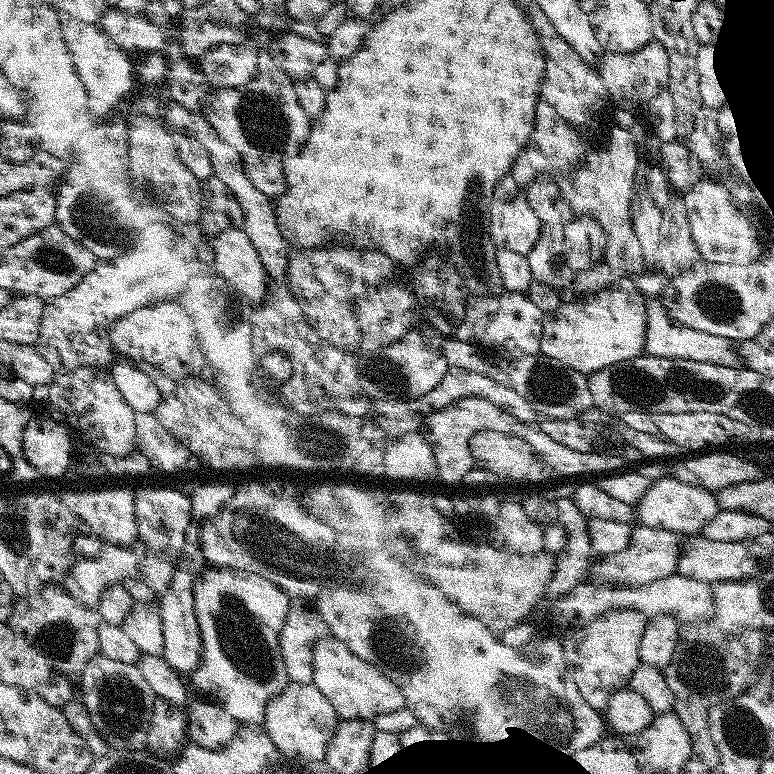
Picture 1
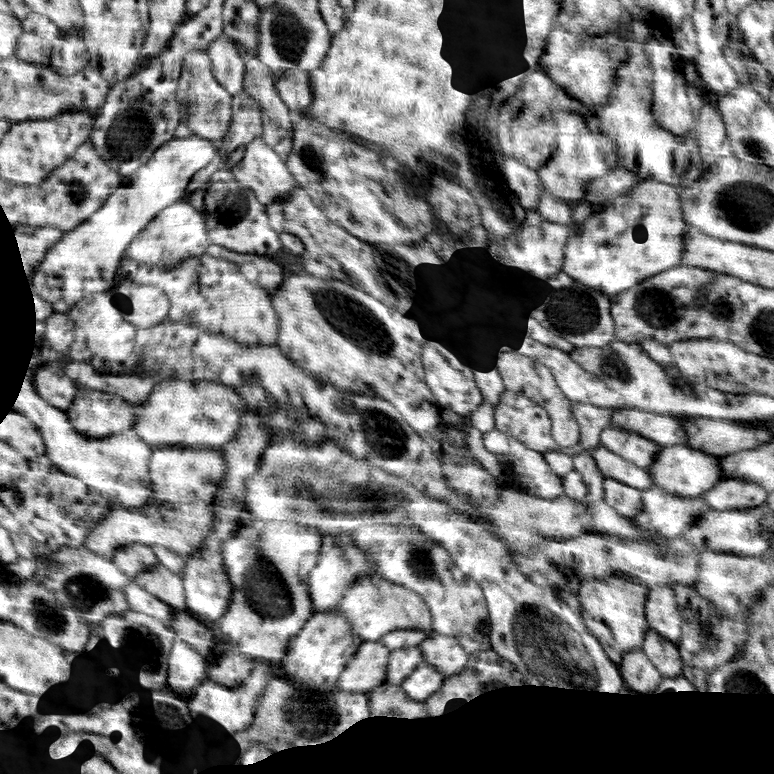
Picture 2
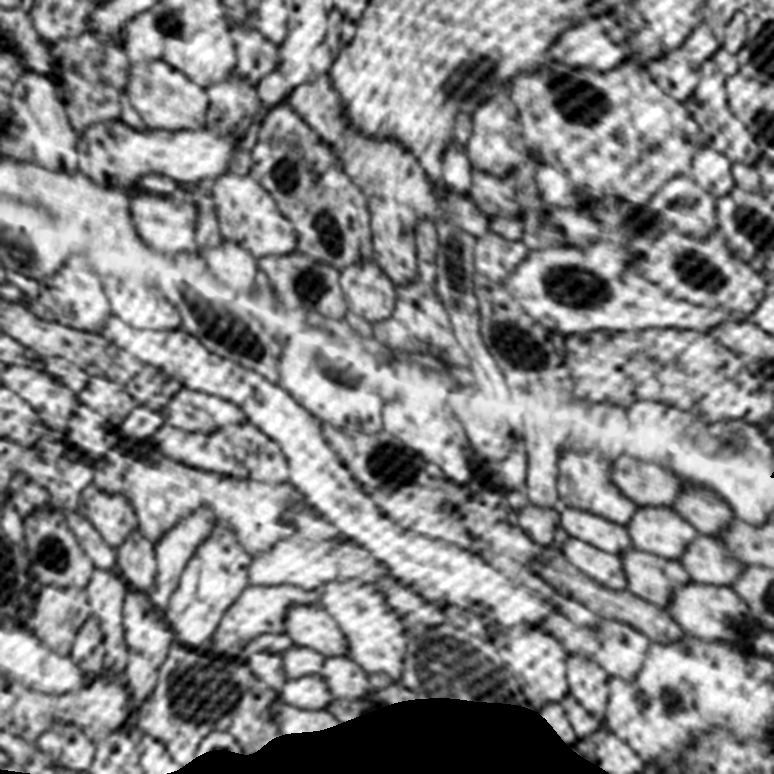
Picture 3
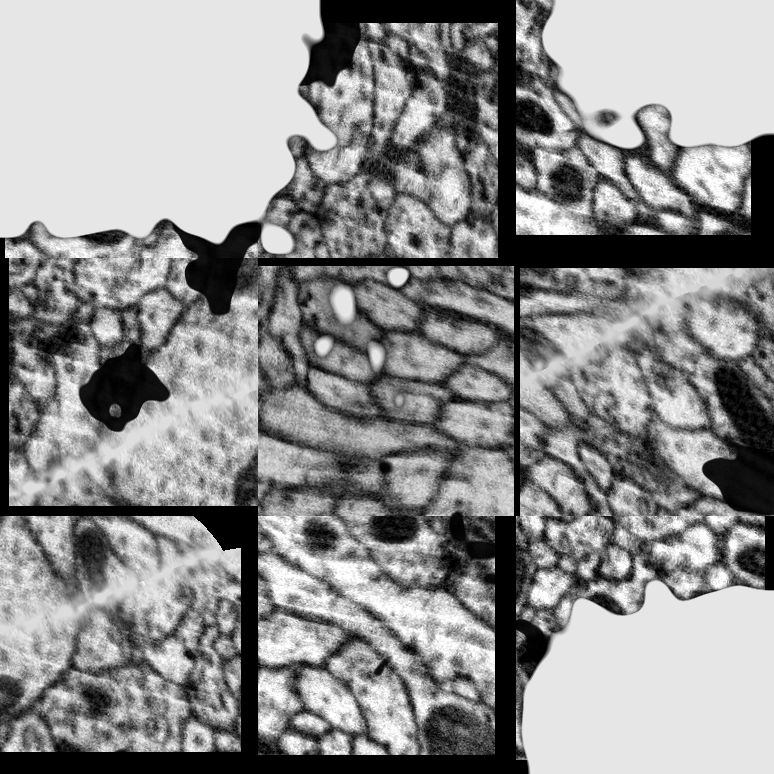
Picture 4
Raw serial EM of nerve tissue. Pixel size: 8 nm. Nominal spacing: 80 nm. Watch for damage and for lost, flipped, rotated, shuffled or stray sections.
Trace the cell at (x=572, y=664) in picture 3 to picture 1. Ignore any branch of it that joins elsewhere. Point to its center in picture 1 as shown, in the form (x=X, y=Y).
(x=660, y=640)

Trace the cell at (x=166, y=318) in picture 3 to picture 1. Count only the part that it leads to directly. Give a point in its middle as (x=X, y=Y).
(x=138, y=388)

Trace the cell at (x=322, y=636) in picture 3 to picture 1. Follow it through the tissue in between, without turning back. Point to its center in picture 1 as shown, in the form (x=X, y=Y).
(x=357, y=690)

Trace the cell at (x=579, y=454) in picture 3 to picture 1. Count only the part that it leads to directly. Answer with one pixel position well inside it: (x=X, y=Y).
(x=628, y=487)

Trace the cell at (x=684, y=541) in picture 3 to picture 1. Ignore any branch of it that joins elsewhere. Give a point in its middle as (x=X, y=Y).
(x=671, y=504)

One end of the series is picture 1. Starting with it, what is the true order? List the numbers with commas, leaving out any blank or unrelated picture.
1, 2, 4, 3

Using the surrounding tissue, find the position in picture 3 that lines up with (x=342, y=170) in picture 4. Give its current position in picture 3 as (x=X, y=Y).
(x=68, y=25)

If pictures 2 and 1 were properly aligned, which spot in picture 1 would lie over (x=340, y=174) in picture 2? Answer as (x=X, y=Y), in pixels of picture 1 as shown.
(x=336, y=283)

